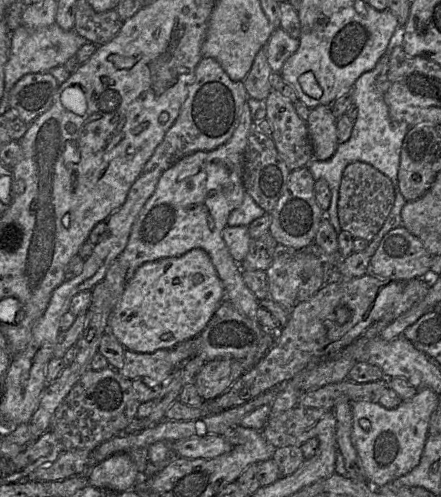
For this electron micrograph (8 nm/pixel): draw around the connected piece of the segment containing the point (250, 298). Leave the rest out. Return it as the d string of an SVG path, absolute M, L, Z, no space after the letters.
M246 101L239 122L226 143L211 151L194 152L163 172L154 193L132 226L125 249L117 258L126 269L126 281L144 263L181 256L193 248L202 248L210 256L223 283L225 300L229 300L249 319L257 320L259 301L244 283L240 264L234 261L222 238L229 214L243 202L244 154L252 123Z

